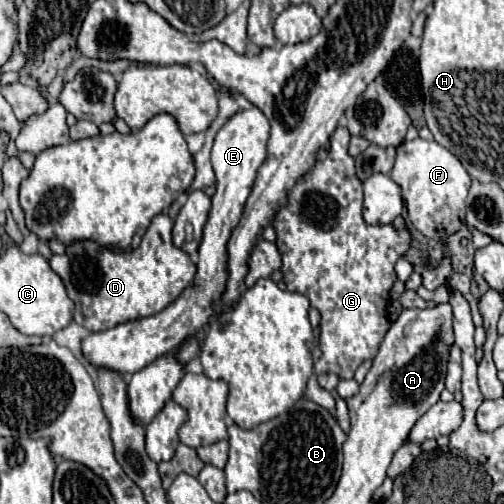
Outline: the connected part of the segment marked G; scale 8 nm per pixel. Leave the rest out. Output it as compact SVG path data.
M337 128L331 136L327 154L329 168L311 168L297 184L287 192L287 204L275 212L273 228L277 232L277 248L283 256L283 280L289 292L301 292L309 298L311 306L321 312L321 358L315 362L315 374L333 372L341 380L353 378L355 370L377 354L377 348L389 328L387 304L391 286L397 280L395 262L409 250L411 232L407 228L397 230L393 224L369 226L363 220L363 182L355 174L355 160L347 152L349 130Z

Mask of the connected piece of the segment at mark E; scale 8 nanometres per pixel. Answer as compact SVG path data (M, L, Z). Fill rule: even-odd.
M259 108L237 112L217 132L211 150L211 164L217 174L217 184L215 184L217 192L211 198L213 204L209 210L207 224L203 228L197 274L191 286L175 302L171 302L165 310L161 310L155 316L131 320L115 328L109 328L105 332L95 332L89 338L85 338L81 350L91 366L111 368L121 374L135 374L137 370L151 364L155 358L171 352L173 348L181 346L185 340L197 336L197 332L201 332L207 326L217 302L225 294L225 286L229 278L229 268L227 268L229 234L237 228L237 222L241 220L241 214L245 210L245 202L255 184L257 170L267 158L267 140L269 140L269 122Z

